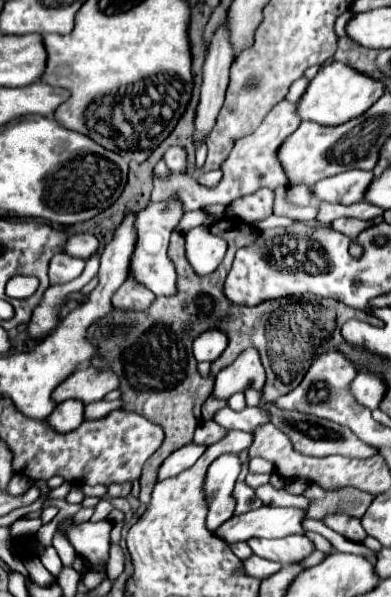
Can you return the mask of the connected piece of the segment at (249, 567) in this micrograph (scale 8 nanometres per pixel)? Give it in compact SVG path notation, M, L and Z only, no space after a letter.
M252 554L248 560L244 560L244 572L254 576L254 578L270 578L272 574L276 574L278 570L282 568L282 564L278 562L270 562L270 560L264 560L256 554Z

